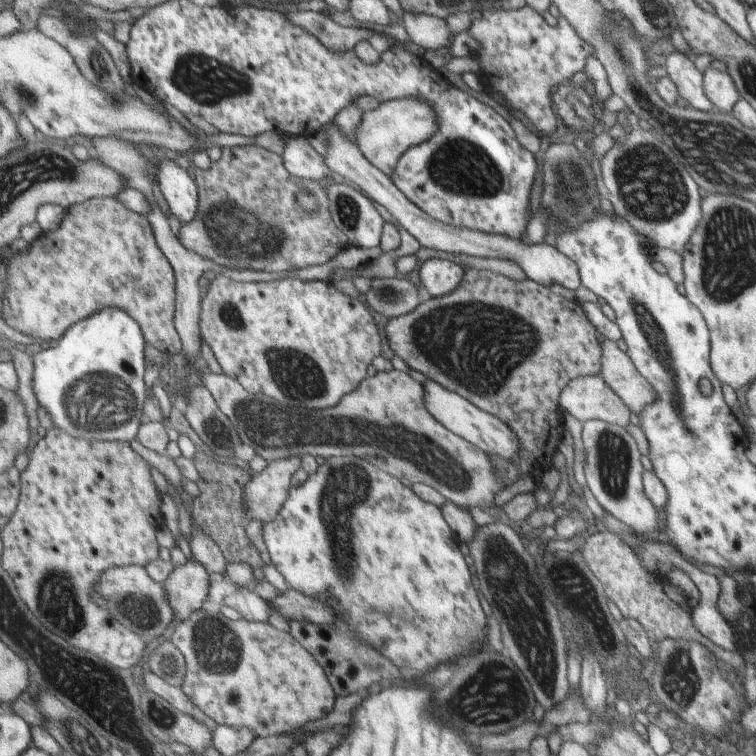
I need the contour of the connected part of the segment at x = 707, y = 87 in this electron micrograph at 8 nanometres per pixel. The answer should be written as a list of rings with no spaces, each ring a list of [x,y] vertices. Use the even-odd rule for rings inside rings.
[[[707,66],[701,75],[701,85],[715,111],[731,112],[732,106],[740,98],[732,78],[729,78],[726,71],[715,70],[715,68]]]

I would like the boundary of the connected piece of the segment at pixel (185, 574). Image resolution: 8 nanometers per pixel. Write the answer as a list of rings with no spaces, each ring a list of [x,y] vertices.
[[[194,556],[184,566],[176,568],[163,583],[167,598],[175,613],[171,630],[187,620],[195,611],[200,611],[208,600],[213,577]]]

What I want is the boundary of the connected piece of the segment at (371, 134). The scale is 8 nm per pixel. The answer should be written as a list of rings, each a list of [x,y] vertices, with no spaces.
[[[392,99],[379,103],[375,109],[363,111],[354,130],[354,140],[362,154],[383,174],[390,175],[397,166],[398,158],[410,146],[429,138],[436,129],[434,110],[430,103],[418,99]]]

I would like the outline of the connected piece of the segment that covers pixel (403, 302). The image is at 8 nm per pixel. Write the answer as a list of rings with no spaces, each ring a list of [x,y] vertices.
[[[396,275],[387,282],[375,282],[375,290],[367,294],[367,302],[375,306],[375,314],[381,322],[411,314],[423,298],[431,298],[419,278]]]

